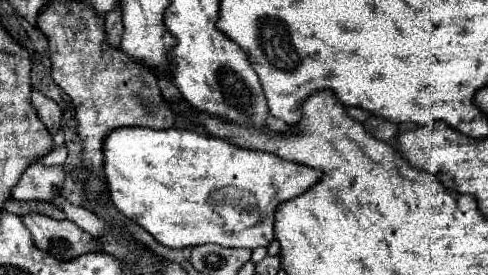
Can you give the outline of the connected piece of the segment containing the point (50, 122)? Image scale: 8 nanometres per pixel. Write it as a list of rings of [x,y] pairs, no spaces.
[[[34,90],[32,92],[32,108],[36,110],[36,114],[42,120],[42,124],[46,126],[46,130],[54,136],[58,132],[58,128],[60,128],[60,116],[62,116],[60,106],[54,100],[42,96],[40,92]]]

